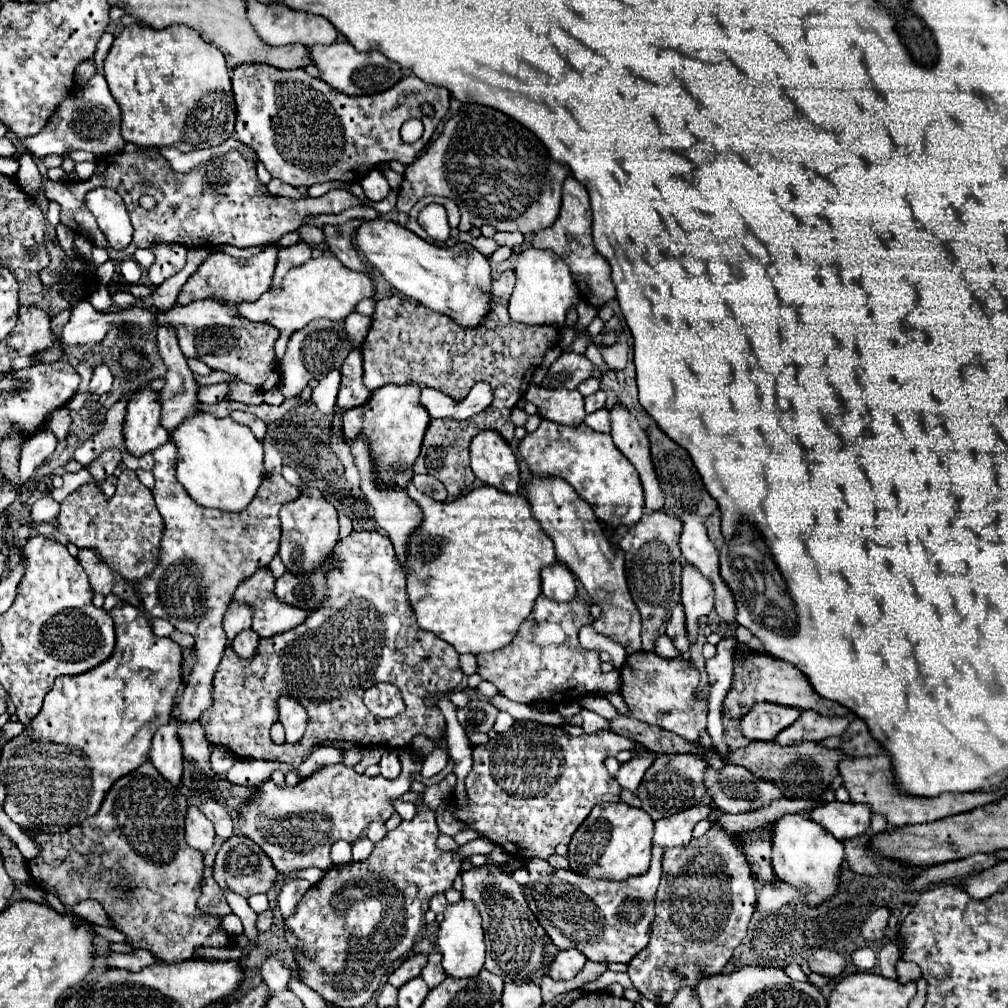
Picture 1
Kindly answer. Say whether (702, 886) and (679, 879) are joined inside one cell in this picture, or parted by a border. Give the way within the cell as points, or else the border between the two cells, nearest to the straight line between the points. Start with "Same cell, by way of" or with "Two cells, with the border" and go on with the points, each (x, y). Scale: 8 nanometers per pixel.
Same cell, by way of (690, 881)

